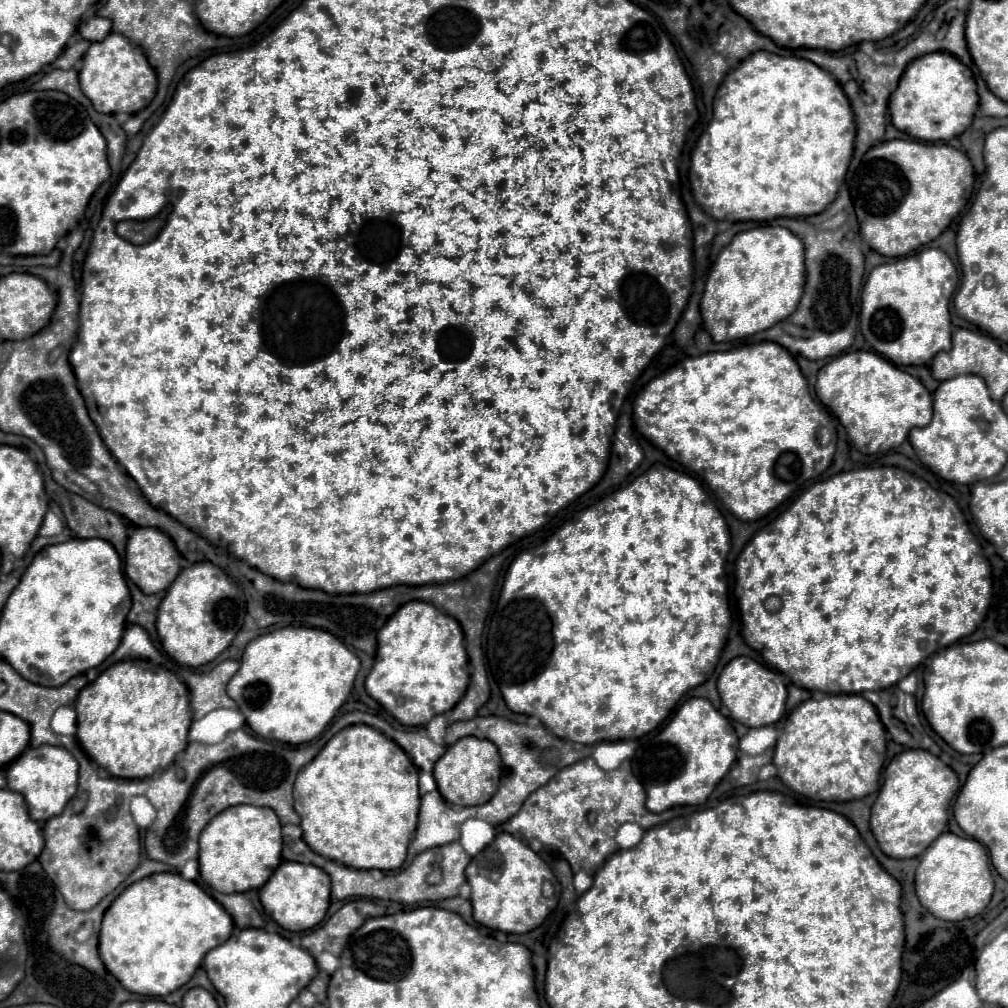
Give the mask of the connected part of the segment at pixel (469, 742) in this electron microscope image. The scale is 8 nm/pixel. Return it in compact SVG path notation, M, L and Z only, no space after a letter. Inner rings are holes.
M465 736L451 744L447 752L437 760L433 778L437 782L437 790L441 796L457 806L479 806L491 800L491 796L497 792L501 776L501 756L497 752L497 746L489 740L479 740L475 736Z

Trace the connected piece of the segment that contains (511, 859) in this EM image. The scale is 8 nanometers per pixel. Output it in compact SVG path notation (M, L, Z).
M507 832L497 834L497 838L471 860L465 874L467 882L471 884L473 918L492 931L525 934L529 930L535 930L559 902L559 894L555 894L553 898L543 896L543 882L549 880L557 888L557 878L553 876L551 868L523 840Z

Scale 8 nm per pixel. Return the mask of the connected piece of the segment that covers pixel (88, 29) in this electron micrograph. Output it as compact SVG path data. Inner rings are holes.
M91 16L89 20L85 20L79 28L79 34L89 40L89 42L99 42L103 40L107 34L111 32L111 20L107 18L99 18L99 16Z

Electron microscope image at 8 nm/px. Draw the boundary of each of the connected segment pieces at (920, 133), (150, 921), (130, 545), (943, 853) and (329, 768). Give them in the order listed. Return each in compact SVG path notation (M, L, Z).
M933 52L915 58L903 72L897 90L891 94L889 112L893 126L917 140L947 142L969 128L979 96L971 70L953 54Z
M161 872L133 882L107 908L99 932L99 956L105 968L129 992L167 996L187 984L203 956L231 936L233 920L195 882Z
M137 528L135 534L127 542L127 554L125 554L125 572L127 576L139 586L143 594L161 594L165 592L175 576L181 572L181 554L171 542L167 534L163 534L157 528Z
M943 832L921 856L915 872L915 892L921 906L939 920L959 922L981 914L993 896L993 876L985 848L973 838Z
M367 724L347 726L299 770L293 798L301 816L303 840L329 860L357 870L397 870L407 856L419 814L419 768L379 730Z

